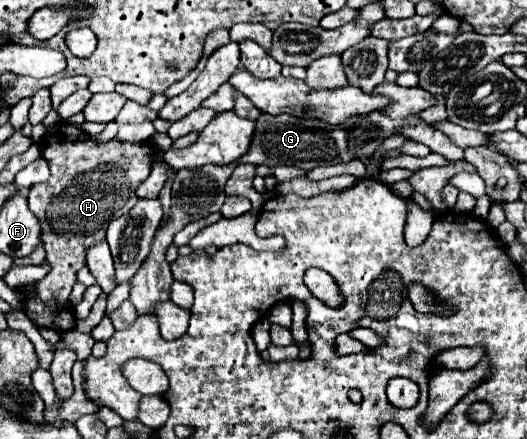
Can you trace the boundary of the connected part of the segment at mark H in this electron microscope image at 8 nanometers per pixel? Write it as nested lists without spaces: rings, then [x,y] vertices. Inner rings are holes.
[[[57,121],[39,141],[41,155],[51,167],[51,177],[45,183],[29,189],[29,209],[39,217],[43,247],[51,273],[35,283],[31,293],[25,293],[25,313],[37,327],[55,329],[59,333],[75,327],[75,313],[69,301],[71,287],[77,283],[77,271],[85,265],[85,255],[91,245],[105,239],[107,225],[135,207],[139,201],[135,189],[151,173],[155,147],[145,143],[121,143],[111,139],[97,143],[95,137],[67,121]],[[119,201],[119,211],[115,211]]]

